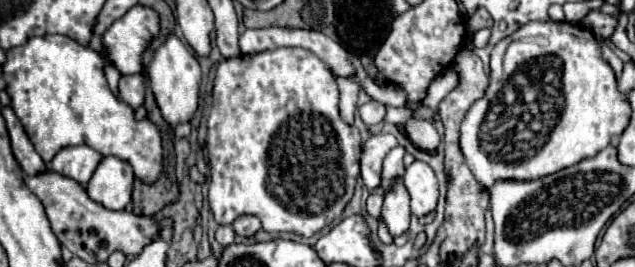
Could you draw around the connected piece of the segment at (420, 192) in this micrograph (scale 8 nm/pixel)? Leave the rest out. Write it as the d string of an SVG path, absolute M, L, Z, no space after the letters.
M415 160L411 166L407 166L403 174L403 184L411 196L411 214L421 218L435 210L439 190L437 178L429 164Z

